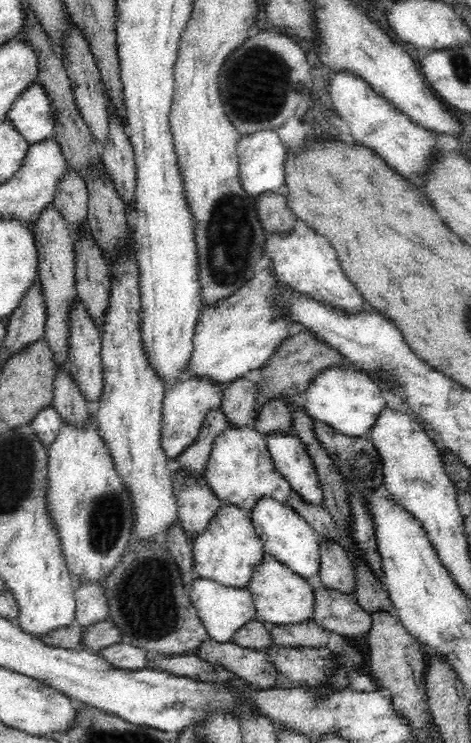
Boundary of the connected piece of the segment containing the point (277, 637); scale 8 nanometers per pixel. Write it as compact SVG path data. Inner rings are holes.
M313 618L296 625L268 625L274 647L326 647L330 632L316 624Z

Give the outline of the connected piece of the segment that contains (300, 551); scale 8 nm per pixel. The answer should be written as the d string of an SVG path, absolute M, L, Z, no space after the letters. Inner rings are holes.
M258 497L253 508L249 510L253 526L260 535L263 549L270 556L274 556L282 564L286 564L292 572L300 574L304 579L316 576L320 570L320 540L315 529L304 520L290 504L284 504L275 497Z

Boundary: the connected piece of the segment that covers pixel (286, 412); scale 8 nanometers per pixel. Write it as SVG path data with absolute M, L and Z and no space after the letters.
M281 397L267 401L253 422L253 427L263 436L272 432L273 429L291 428L293 408L288 404L289 397Z

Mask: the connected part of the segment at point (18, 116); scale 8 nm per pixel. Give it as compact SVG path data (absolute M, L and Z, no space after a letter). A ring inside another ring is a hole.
M38 82L29 85L28 88L24 89L24 92L20 93L20 97L9 108L7 120L30 144L54 137L55 113L51 99L48 97L46 89Z

